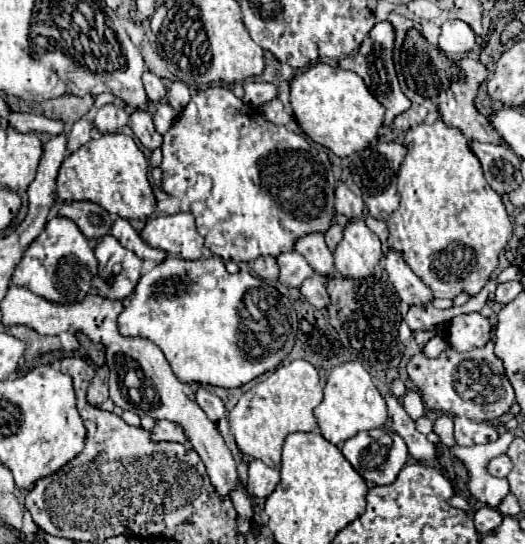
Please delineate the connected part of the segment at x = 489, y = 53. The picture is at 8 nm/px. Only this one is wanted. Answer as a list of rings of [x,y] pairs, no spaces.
[[[493,34],[491,38],[489,38],[489,42],[485,44],[485,48],[483,48],[483,52],[481,52],[481,62],[483,64],[489,64],[489,68],[493,68],[493,64],[499,60],[499,56],[503,54],[503,50],[507,50],[509,48],[509,44],[501,44],[499,42],[499,36],[497,34]]]

